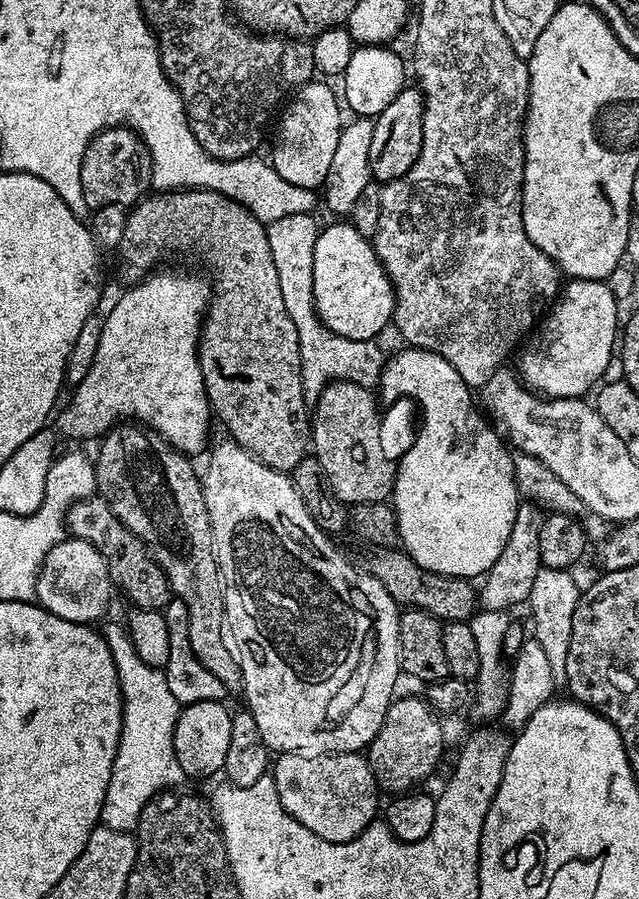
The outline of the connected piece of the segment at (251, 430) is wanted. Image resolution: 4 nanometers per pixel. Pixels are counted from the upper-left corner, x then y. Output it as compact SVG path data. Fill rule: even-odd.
M185 188L183 190L171 190L152 194L139 201L128 212L126 222L126 234L122 234L122 242L118 249L120 255L120 272L128 279L129 285L139 284L145 276L149 275L152 263L159 258L160 252L184 252L187 248L205 248L204 256L212 267L211 279L214 281L214 291L208 302L208 311L202 317L200 326L200 346L198 355L200 358L200 369L204 379L204 392L208 396L208 407L224 423L224 428L229 432L231 439L240 444L253 456L269 464L274 470L291 473L302 458L310 452L310 412L304 403L304 391L302 390L302 374L300 373L300 351L298 350L298 330L294 330L294 322L290 322L290 314L286 314L286 302L282 302L282 289L278 287L278 270L274 270L274 258L270 255L270 242L268 241L268 230L260 223L258 218L248 208L243 208L237 200L226 198L217 192L211 192L205 188Z

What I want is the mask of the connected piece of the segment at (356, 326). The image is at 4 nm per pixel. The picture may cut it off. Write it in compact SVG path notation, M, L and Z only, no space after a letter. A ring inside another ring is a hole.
M350 222L332 224L329 228L321 227L316 233L314 302L321 322L342 338L376 340L379 337L379 332L392 324L392 311L396 305L396 295L392 289L390 278L378 258L373 241L369 237L358 234L358 230Z

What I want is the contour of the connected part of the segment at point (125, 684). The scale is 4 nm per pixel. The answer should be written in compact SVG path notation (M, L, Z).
M123 623L106 625L102 628L102 635L112 651L114 670L118 670L122 730L114 766L110 770L110 786L106 786L106 798L102 802L100 821L105 827L128 832L135 829L142 810L153 798L165 790L175 789L186 780L174 750L175 724L182 706L174 694L170 694L163 671L142 662Z

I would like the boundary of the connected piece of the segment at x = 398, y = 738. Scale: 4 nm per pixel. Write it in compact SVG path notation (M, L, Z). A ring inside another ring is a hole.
M404 696L393 699L392 705L388 707L386 718L378 730L378 734L366 749L368 765L372 768L372 773L376 775L377 785L385 793L403 794L415 789L436 767L440 764L440 755L444 752L444 732L440 729L441 717L433 712L427 699L416 696Z

